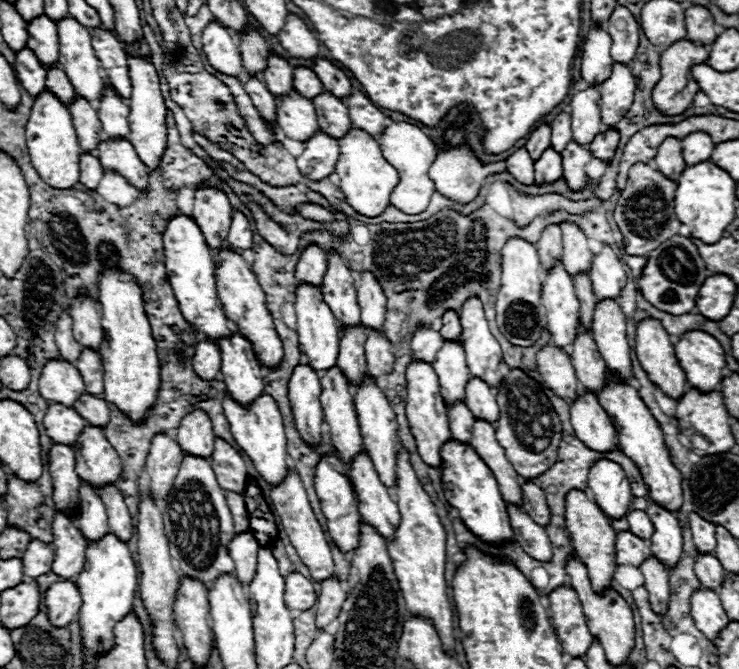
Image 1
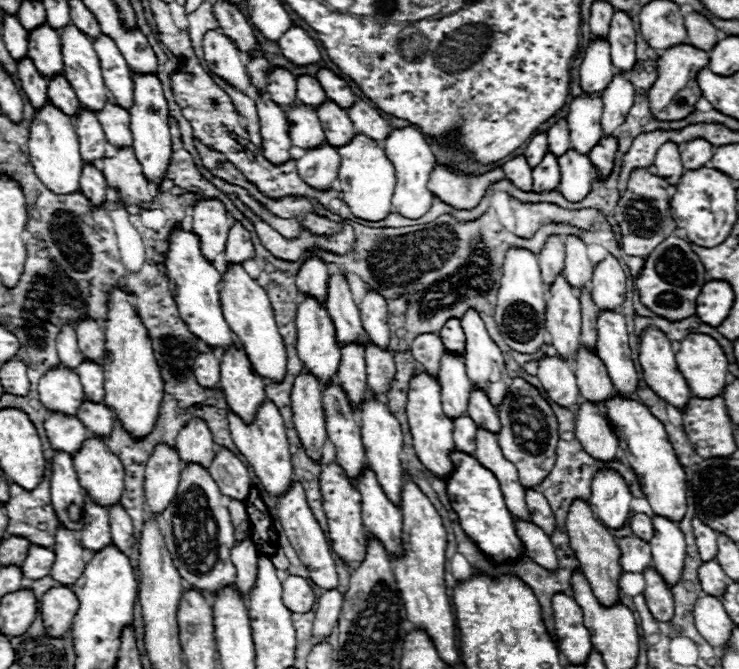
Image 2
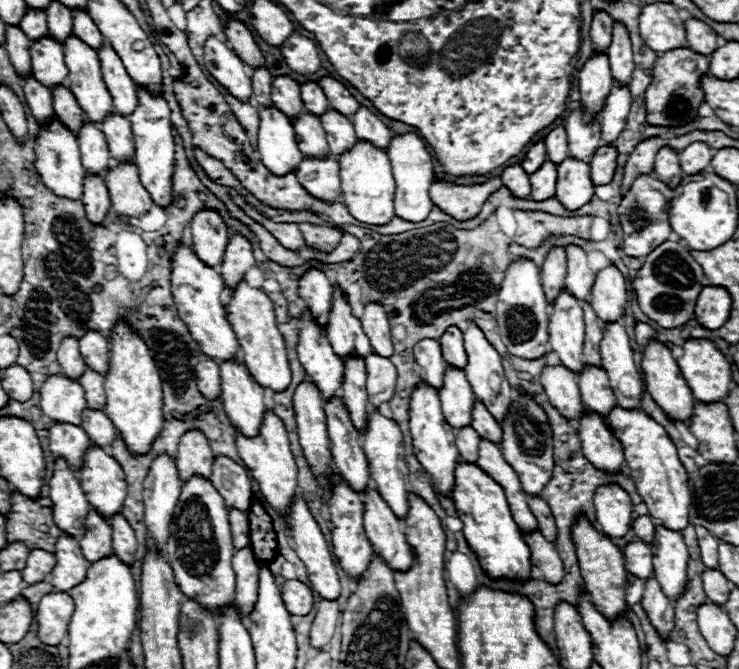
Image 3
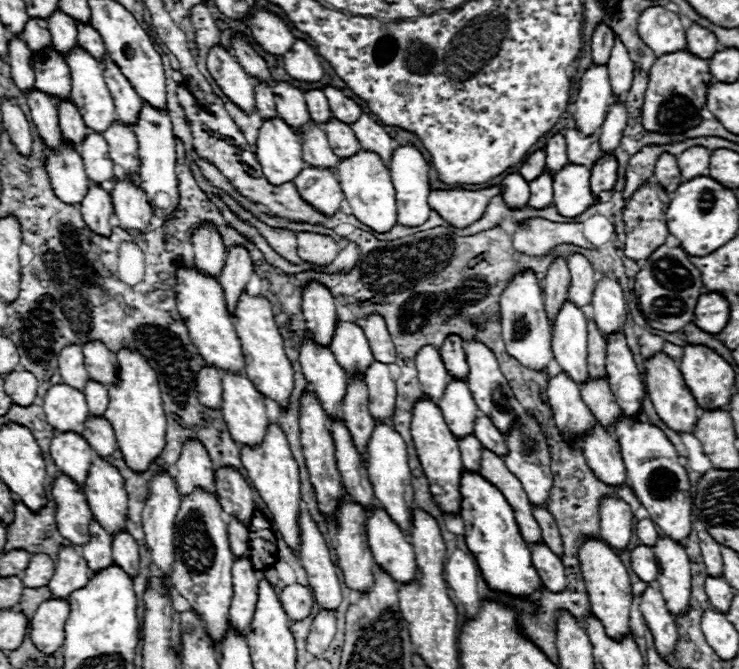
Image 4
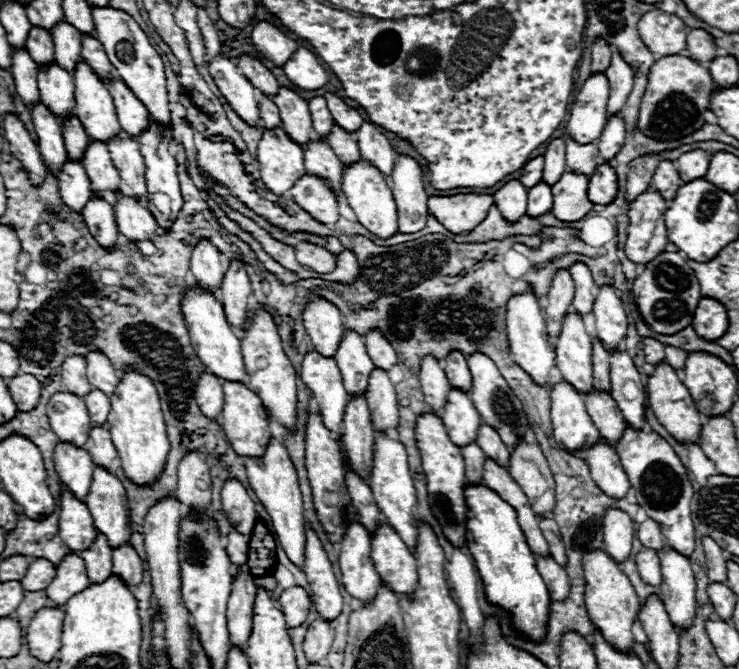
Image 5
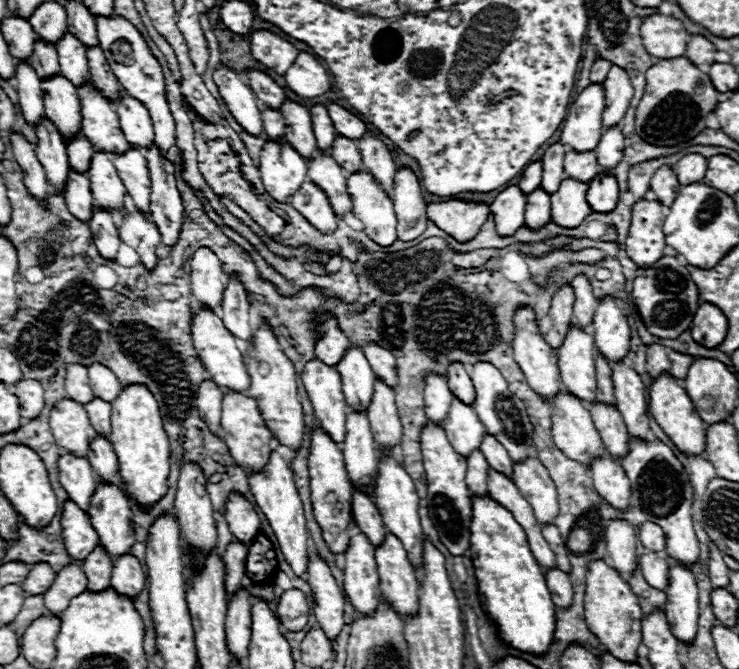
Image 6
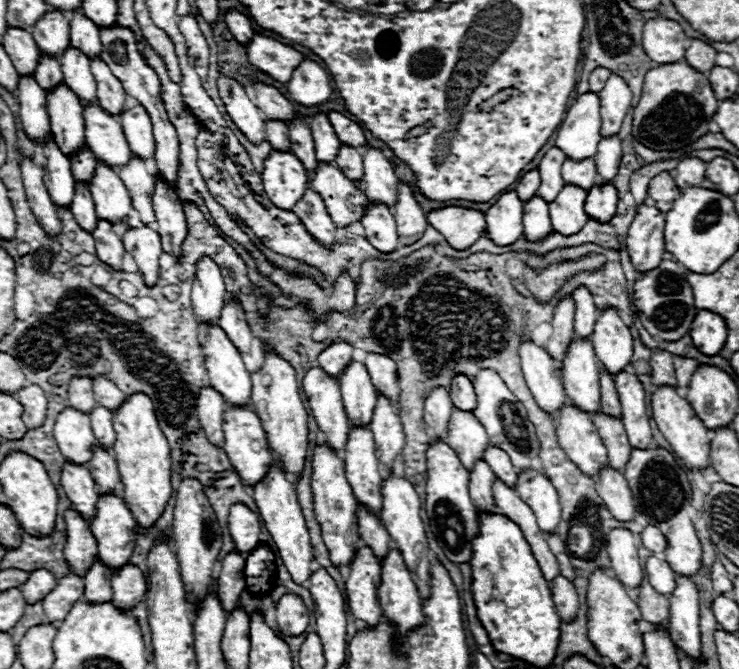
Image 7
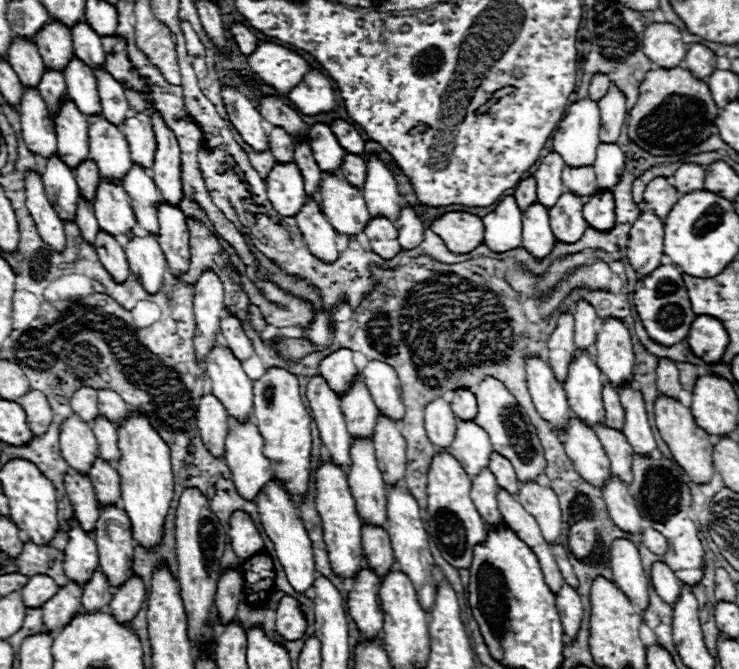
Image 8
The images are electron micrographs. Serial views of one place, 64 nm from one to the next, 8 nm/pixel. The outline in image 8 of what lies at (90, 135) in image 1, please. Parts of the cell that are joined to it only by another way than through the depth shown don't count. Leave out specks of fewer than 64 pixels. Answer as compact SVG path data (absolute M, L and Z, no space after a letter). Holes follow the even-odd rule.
M100 180L94 200L94 214L98 226L110 234L130 234L136 222L130 196L122 188L122 184L112 184L108 180Z

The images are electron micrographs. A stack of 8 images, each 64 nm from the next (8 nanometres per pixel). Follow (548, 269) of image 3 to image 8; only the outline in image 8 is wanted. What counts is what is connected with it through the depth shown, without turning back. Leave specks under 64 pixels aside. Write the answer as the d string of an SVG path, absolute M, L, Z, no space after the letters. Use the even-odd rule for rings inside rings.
M560 312L552 338L548 342L548 362L558 378L558 382L566 380L568 364L576 352L574 346L574 314Z

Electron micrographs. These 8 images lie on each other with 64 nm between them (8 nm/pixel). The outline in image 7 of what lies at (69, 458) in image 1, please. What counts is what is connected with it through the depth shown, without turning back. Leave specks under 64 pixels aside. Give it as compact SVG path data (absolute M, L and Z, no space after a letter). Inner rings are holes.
M72 508L66 510L64 522L66 522L64 556L68 560L70 572L84 576L92 564L92 558L98 554L96 538L92 536L88 522L76 510L72 510Z

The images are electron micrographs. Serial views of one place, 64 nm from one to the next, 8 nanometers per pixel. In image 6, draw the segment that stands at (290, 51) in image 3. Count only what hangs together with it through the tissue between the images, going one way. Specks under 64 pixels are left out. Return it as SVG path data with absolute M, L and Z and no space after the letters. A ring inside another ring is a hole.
M300 52L286 72L286 82L302 98L314 98L330 88L326 68L308 52Z

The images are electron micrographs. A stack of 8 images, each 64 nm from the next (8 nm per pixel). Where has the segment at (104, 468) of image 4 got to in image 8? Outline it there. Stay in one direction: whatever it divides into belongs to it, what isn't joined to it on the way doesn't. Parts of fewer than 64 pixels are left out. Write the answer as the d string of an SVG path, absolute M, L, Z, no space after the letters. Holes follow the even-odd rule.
M104 506L100 508L100 518L94 526L94 540L100 554L100 570L108 576L108 582L112 586L122 584L132 574L132 556L136 540L132 538L132 524L128 520L128 514L118 506Z

